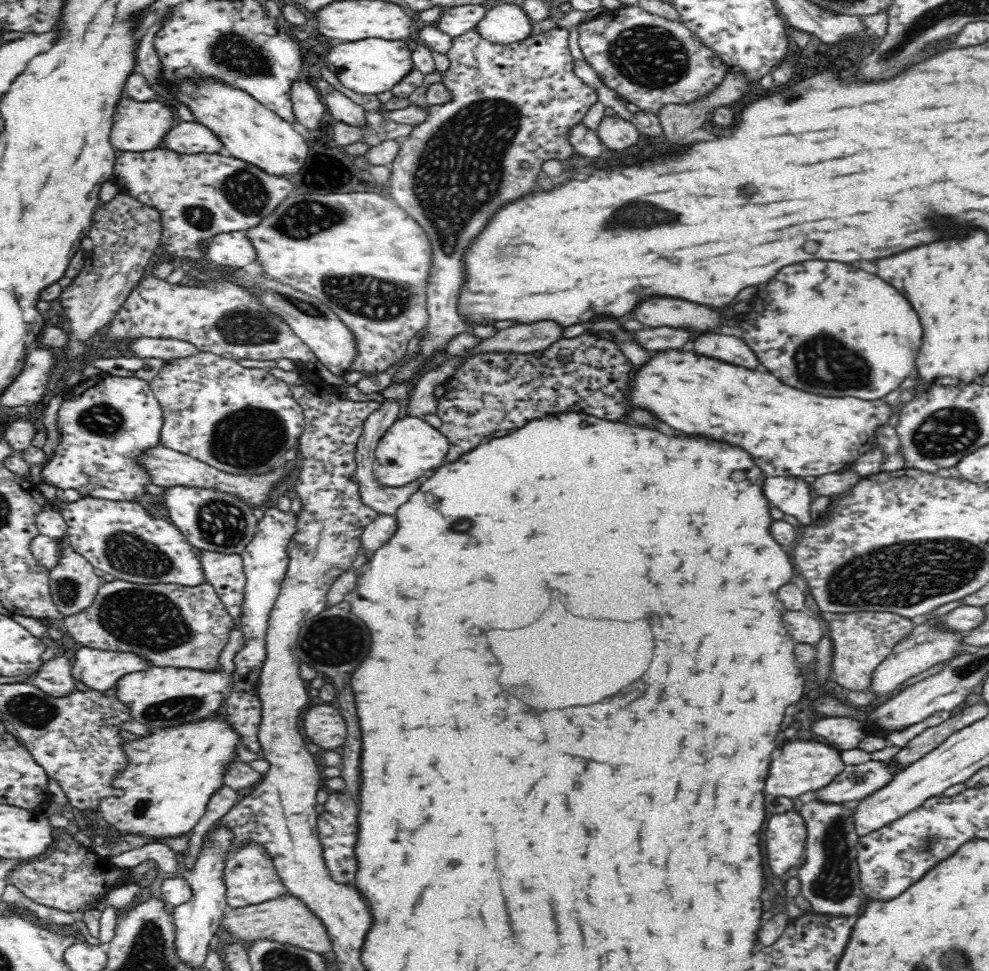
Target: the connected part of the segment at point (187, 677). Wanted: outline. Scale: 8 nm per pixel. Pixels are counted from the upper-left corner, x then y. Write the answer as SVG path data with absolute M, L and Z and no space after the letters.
M238 626L230 632L228 644L220 652L220 668L216 670L194 670L193 668L150 666L138 672L131 672L116 684L116 699L128 707L130 717L146 724L149 729L159 729L196 722L212 716L221 708L222 702L231 694L230 675L235 669L233 661L236 652L244 648L244 635Z

